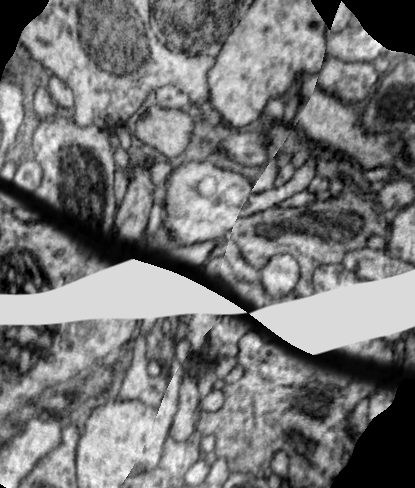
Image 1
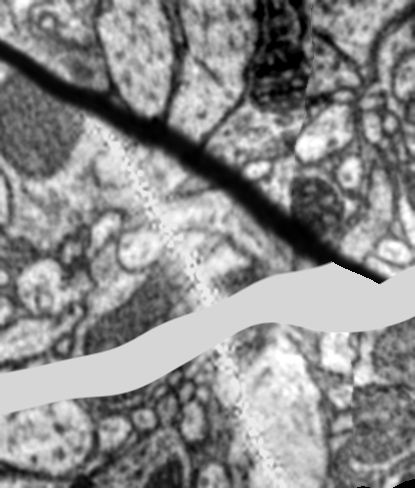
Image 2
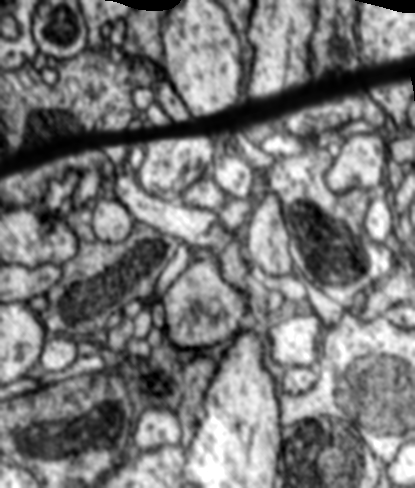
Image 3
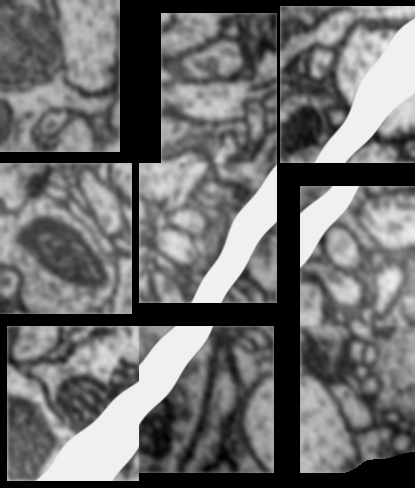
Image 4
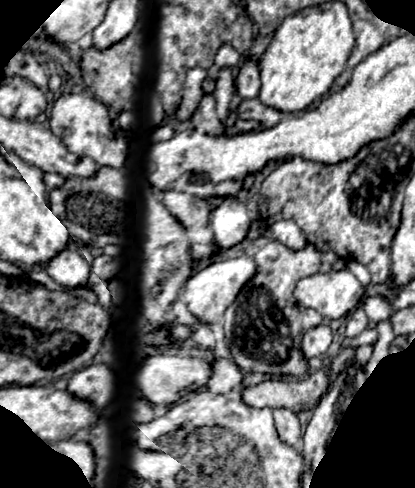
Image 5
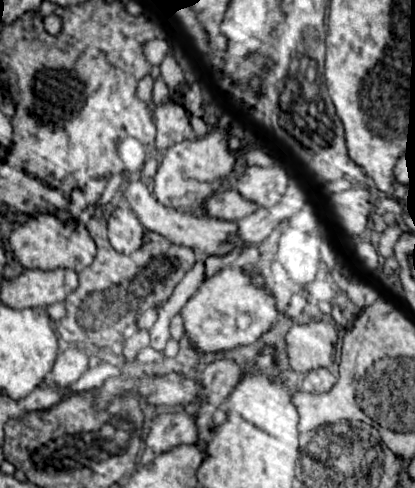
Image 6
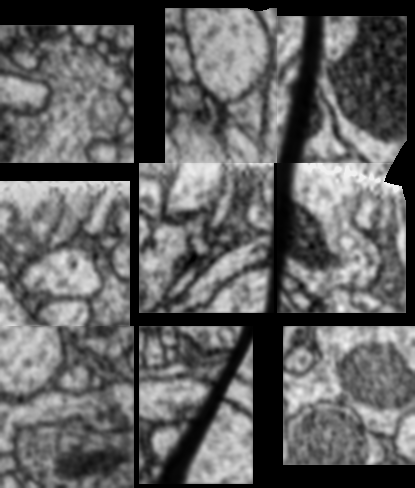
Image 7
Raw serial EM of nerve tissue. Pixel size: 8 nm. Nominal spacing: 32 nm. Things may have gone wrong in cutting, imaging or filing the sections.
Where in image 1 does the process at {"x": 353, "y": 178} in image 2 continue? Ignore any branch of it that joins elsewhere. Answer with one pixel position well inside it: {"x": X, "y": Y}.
{"x": 28, "y": 174}

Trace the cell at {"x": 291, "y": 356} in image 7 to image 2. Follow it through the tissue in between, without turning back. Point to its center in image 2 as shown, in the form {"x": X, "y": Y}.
{"x": 344, "y": 394}

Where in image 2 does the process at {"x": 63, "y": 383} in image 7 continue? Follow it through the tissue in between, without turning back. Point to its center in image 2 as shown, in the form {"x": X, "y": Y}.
{"x": 114, "y": 430}

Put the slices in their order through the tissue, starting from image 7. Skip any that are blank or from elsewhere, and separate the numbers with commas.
7, 4, 1, 6, 3, 5, 2

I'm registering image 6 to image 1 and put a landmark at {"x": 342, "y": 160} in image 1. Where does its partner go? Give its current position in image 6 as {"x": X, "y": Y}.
{"x": 133, "y": 367}

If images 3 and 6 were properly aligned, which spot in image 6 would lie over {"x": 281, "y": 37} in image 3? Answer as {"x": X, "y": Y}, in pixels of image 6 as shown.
{"x": 254, "y": 25}

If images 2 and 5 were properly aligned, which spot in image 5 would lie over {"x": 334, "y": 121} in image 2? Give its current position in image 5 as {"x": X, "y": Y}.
{"x": 339, "y": 290}

